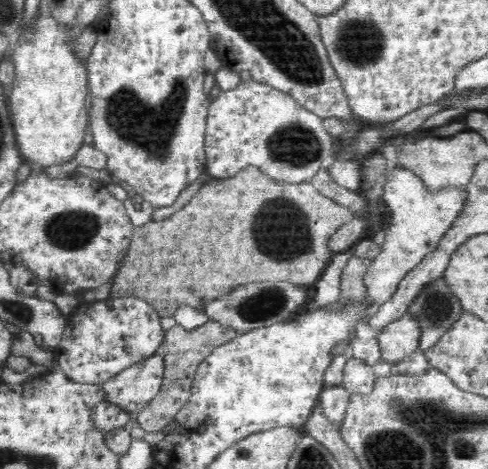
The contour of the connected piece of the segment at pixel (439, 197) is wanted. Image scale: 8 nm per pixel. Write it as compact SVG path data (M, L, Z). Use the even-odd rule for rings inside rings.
M396 165L386 176L388 184L382 198L391 218L385 230L382 251L372 260L364 276L368 299L376 307L387 302L396 293L400 282L440 245L445 234L467 212L468 200L466 187L448 186L432 191L419 176L403 166Z

